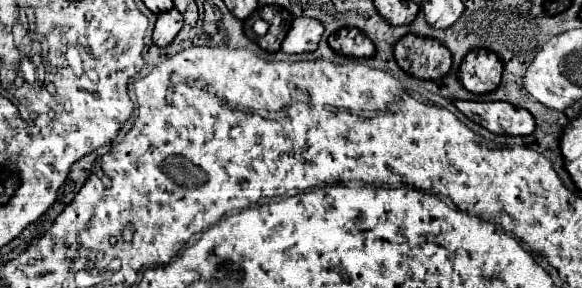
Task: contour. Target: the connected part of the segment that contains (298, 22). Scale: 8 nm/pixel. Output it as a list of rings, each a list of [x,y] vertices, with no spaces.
[[[295,18],[291,24],[291,30],[287,32],[281,50],[285,54],[305,54],[315,52],[319,38],[323,34],[323,24],[313,18]]]

